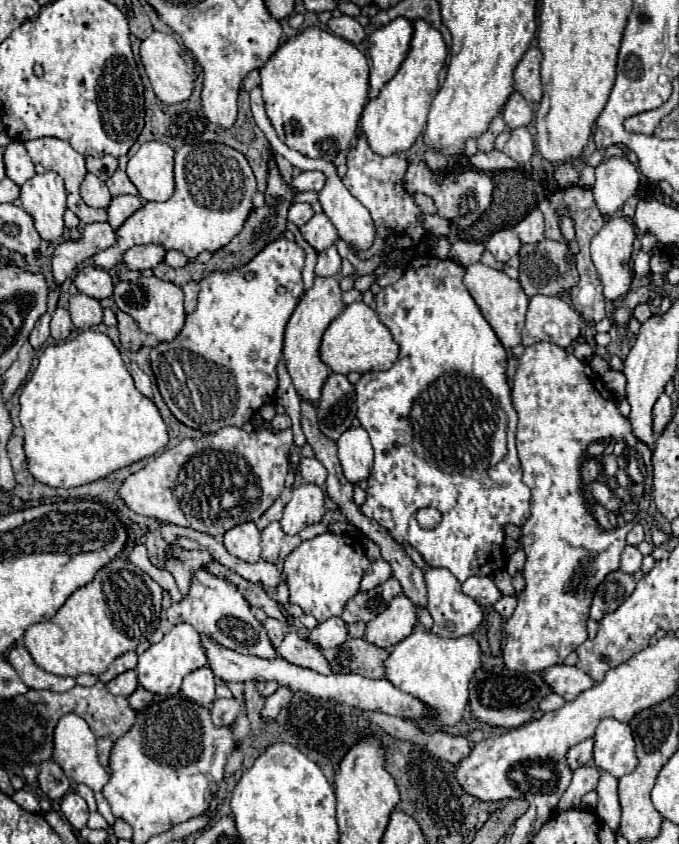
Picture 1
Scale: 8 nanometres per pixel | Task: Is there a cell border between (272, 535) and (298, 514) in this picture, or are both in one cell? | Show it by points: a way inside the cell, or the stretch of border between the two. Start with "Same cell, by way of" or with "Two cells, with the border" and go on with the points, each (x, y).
Two cells, with the border (280, 522), (282, 529), (291, 536), (296, 535), (296, 533), (310, 525), (322, 522)

